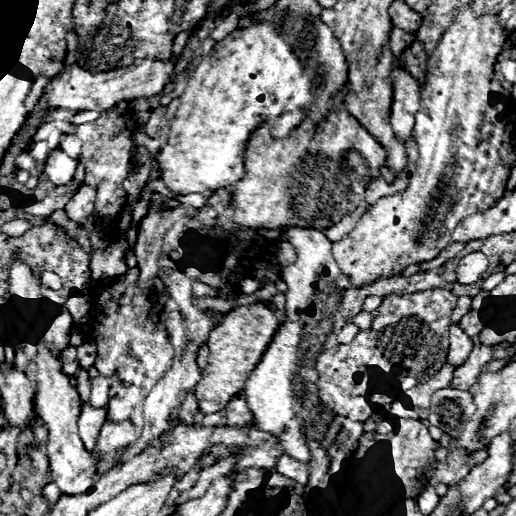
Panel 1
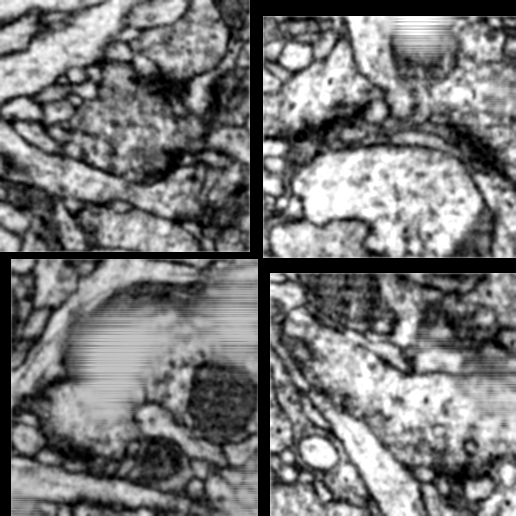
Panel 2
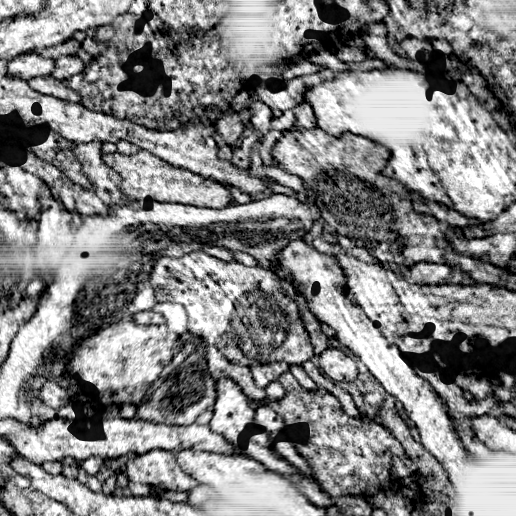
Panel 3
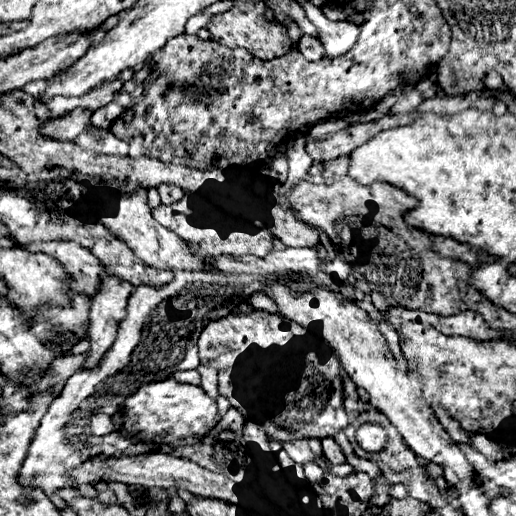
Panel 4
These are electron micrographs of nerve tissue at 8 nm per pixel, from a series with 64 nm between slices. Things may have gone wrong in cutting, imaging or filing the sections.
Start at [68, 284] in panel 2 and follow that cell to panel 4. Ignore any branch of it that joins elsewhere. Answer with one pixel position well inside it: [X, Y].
[108, 309]

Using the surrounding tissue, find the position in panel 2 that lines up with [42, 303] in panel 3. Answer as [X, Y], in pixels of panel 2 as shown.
[29, 351]

